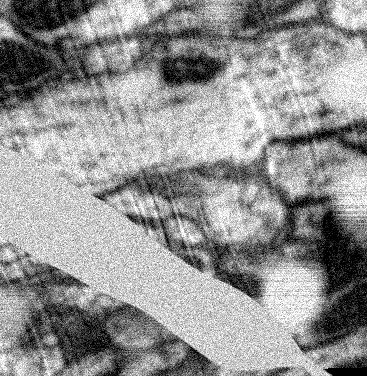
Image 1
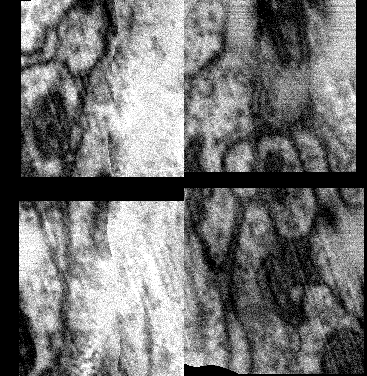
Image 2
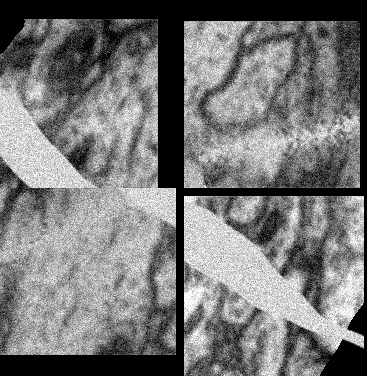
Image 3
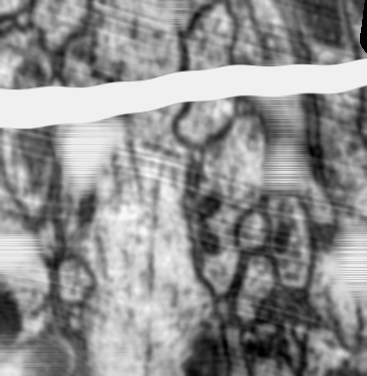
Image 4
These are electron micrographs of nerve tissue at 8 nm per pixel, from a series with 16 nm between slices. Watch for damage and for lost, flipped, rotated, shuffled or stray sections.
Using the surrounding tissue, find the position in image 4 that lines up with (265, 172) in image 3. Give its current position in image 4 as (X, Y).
(252, 183)

